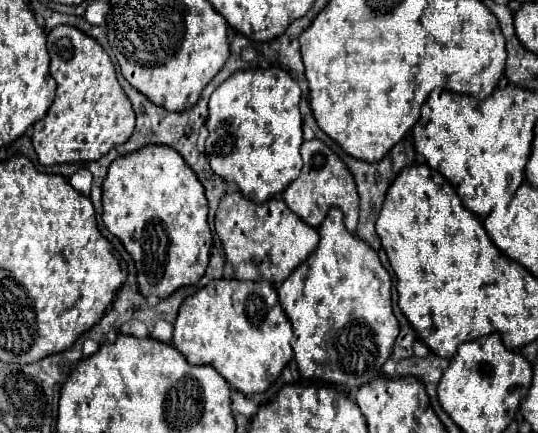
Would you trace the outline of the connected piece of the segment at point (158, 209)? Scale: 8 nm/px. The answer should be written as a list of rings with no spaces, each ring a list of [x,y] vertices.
[[[146,146],[112,162],[108,176],[102,184],[102,202],[104,226],[124,244],[126,252],[132,256],[138,274],[138,290],[144,298],[168,298],[180,286],[194,286],[204,276],[212,248],[208,202],[200,180],[188,168],[184,158],[176,154],[176,150],[168,146]]]

